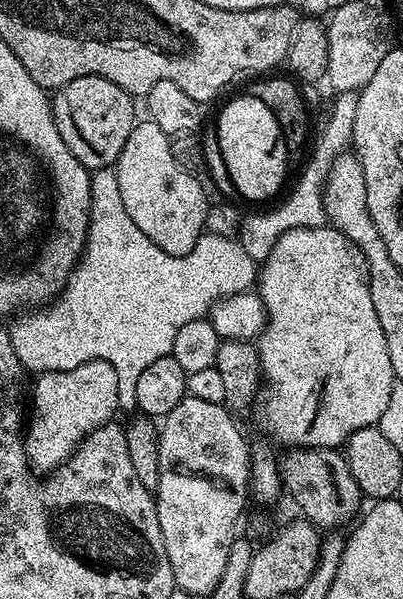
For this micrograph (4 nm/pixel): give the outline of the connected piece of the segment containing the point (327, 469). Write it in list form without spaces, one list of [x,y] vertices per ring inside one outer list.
[[[293,447],[286,453],[289,454],[279,461],[281,483],[287,497],[289,493],[290,499],[297,504],[301,512],[298,514],[321,531],[337,531],[344,521],[352,522],[353,512],[362,508],[363,494],[359,491],[359,483],[355,483],[355,475],[351,475],[351,467],[347,467],[344,452]]]

